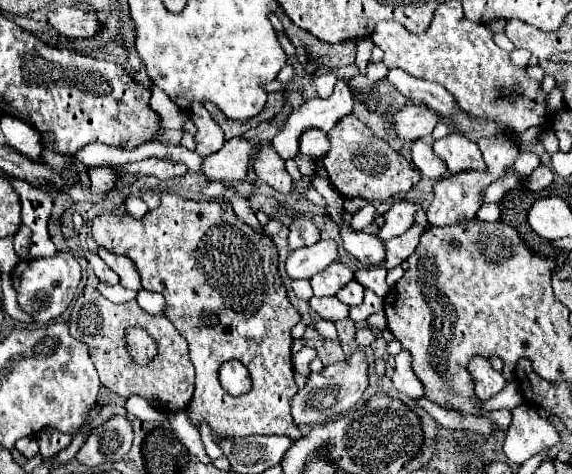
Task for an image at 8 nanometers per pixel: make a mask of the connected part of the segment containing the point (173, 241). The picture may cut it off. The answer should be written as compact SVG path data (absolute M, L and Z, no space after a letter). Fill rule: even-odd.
M163 193L161 207L149 211L143 221L131 219L119 209L103 211L93 219L91 231L99 247L115 255L127 255L135 263L143 289L165 297L167 319L171 319L177 331L189 341L191 363L197 373L195 393L187 407L189 421L195 427L205 421L211 427L215 443L219 443L219 439L277 433L293 435L293 441L297 441L301 431L293 425L291 417L291 399L297 393L291 361L291 329L301 321L301 315L289 303L287 291L279 279L277 247L273 239L245 225L227 203L199 203L175 193ZM231 359L241 361L249 369L253 385L245 395L229 395L219 383L219 367Z

